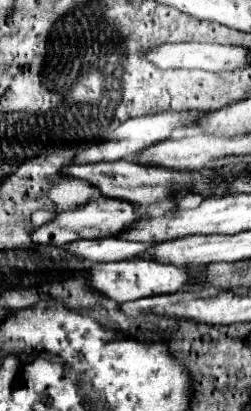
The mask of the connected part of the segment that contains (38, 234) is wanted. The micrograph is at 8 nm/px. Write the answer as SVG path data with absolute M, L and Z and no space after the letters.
M95 198L75 210L57 212L51 222L47 222L31 232L31 240L35 244L65 246L73 240L83 240L83 238L89 238L89 240L91 238L109 238L109 236L115 236L121 230L125 230L133 220L135 220L135 214L133 214L133 206L129 202L113 200L113 198Z

